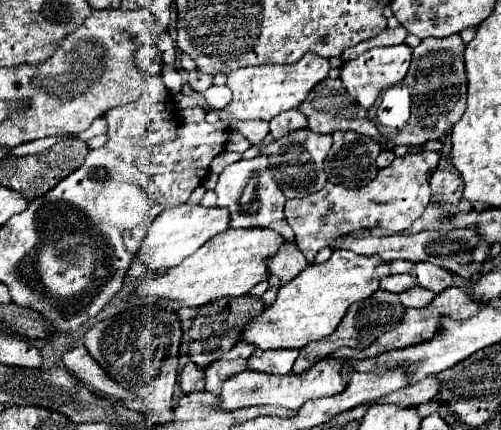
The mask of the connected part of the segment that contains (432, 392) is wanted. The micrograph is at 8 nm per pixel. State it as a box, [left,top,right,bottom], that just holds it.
[376,375,440,407]

